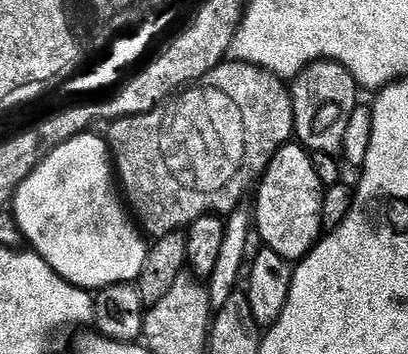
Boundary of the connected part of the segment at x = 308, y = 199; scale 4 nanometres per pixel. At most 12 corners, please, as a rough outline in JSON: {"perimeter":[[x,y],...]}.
{"perimeter":[[281,146],[261,171],[252,222],[297,264],[323,233],[311,151]]}

